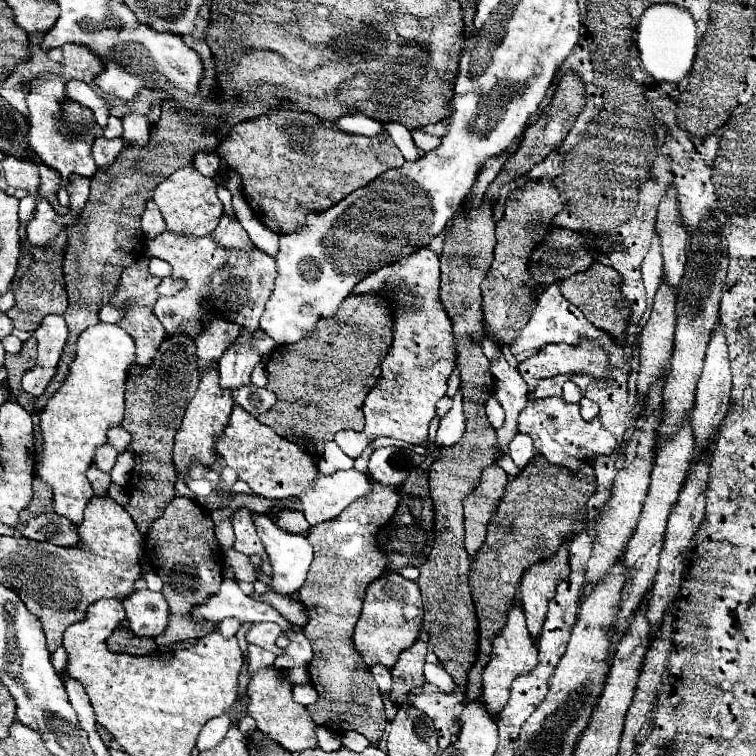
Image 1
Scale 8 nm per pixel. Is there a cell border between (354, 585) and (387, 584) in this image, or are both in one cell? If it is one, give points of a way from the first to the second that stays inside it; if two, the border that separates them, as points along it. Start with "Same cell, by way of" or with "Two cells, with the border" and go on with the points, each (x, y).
Two cells, with the border (368, 665), (365, 664), (362, 655), (355, 648), (353, 638), (355, 626), (362, 612), (367, 588), (387, 572)

